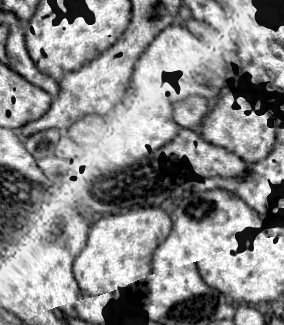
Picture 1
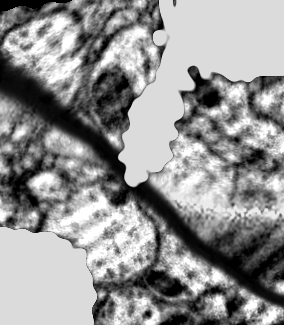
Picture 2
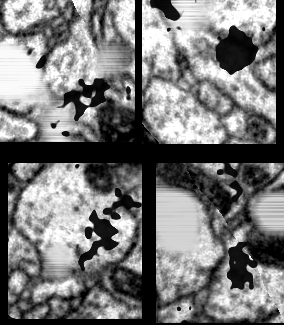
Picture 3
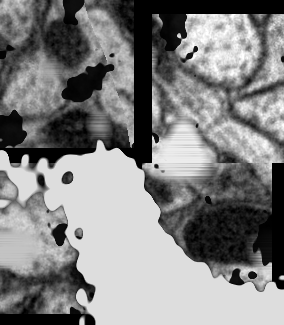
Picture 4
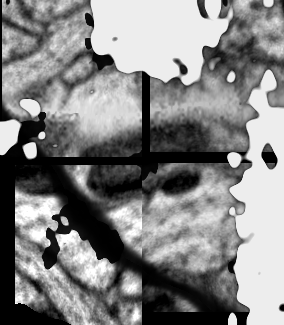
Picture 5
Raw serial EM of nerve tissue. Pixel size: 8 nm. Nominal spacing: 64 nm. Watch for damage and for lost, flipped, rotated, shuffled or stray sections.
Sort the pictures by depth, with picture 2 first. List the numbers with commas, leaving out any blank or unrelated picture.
2, 4, 5, 3, 1

